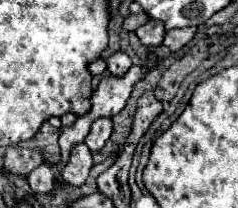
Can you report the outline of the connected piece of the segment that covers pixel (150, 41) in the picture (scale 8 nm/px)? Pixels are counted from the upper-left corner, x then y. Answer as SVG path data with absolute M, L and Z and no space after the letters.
M147 21L145 25L141 25L137 31L137 37L143 45L147 47L157 47L163 43L163 37L165 37L165 27L159 23L159 21Z

